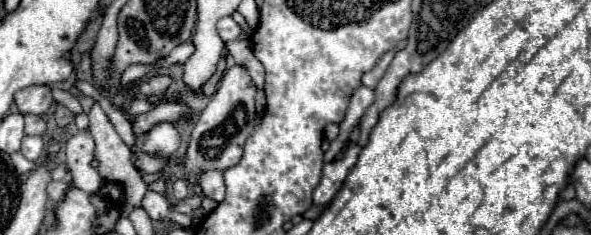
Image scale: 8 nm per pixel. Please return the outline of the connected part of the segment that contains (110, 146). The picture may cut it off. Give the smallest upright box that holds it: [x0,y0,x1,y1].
[89,103,167,207]

